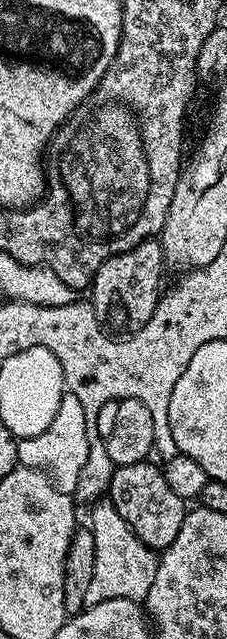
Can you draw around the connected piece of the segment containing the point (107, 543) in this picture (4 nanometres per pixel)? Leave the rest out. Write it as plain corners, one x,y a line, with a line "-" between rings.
111,500
103,501
92,510
90,529
94,536
94,576
90,579
90,589
86,592
84,604
85,606
93,606
94,604
102,604
102,600
118,600
119,598
143,603
150,592
150,584
154,584
154,572
158,561
157,551
142,544
142,540
138,540
138,536
134,536
130,524
126,524
126,520
122,520
118,516

